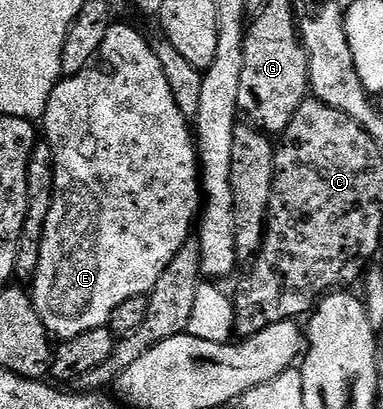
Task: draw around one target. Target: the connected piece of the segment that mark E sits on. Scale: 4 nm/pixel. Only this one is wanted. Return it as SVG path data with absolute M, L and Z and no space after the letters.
M113 22L110 30L106 30L106 38L102 38L100 54L94 63L82 69L77 76L64 76L50 94L50 102L44 111L42 121L42 136L52 151L52 169L54 170L54 194L52 205L46 214L44 236L40 240L40 257L38 270L30 281L30 295L36 312L42 318L49 337L57 341L69 340L86 330L94 330L107 325L110 314L126 298L147 296L151 292L154 282L162 278L162 271L174 258L178 250L189 239L194 221L198 216L198 209L202 204L200 190L200 170L196 162L196 142L190 122L178 110L178 102L174 102L174 94L170 94L170 82L166 82L166 74L162 74L162 66L158 57L154 55L149 37L143 36L136 28L128 24Z

